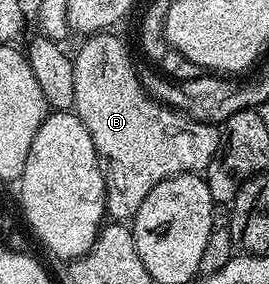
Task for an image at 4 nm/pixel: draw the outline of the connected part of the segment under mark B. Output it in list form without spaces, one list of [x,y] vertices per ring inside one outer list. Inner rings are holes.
[[[104,31],[86,36],[85,43],[81,50],[75,53],[73,57],[73,70],[75,71],[75,103],[73,109],[77,117],[83,123],[83,127],[87,127],[87,131],[91,135],[91,143],[95,143],[95,151],[97,156],[103,162],[105,171],[105,211],[106,214],[114,222],[125,223],[137,214],[139,207],[143,203],[143,199],[147,199],[147,195],[151,191],[151,187],[155,187],[163,179],[171,179],[180,173],[201,173],[211,163],[211,159],[215,155],[215,151],[219,147],[219,139],[221,138],[218,126],[208,125],[202,121],[191,119],[185,113],[179,112],[178,109],[171,109],[159,102],[154,101],[153,98],[148,97],[145,93],[145,88],[141,85],[141,78],[139,76],[138,66],[133,66],[133,61],[129,58],[129,49],[120,41],[115,35],[116,32]]]

